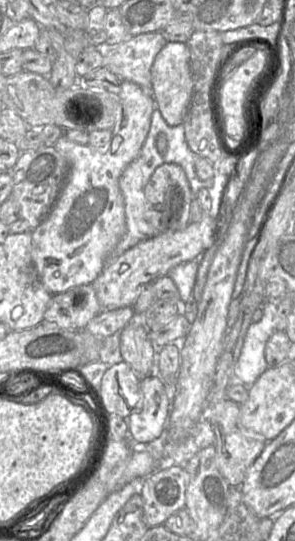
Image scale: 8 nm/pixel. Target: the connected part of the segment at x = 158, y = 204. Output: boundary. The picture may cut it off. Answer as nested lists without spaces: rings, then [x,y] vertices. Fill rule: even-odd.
[[[175,163],[157,167],[144,188],[144,219],[152,229],[152,236],[184,229],[190,223],[190,204],[193,193],[183,168]]]

